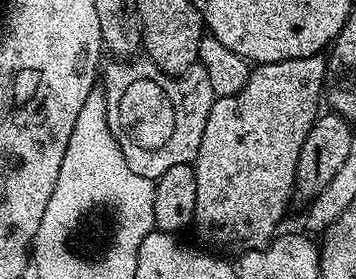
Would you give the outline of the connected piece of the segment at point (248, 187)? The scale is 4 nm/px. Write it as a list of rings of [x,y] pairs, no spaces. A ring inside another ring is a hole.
[[[320,54],[306,56],[298,60],[282,60],[281,62],[261,62],[249,73],[246,84],[234,96],[216,98],[210,108],[210,116],[206,116],[206,129],[202,131],[202,144],[198,148],[198,156],[194,163],[196,171],[196,194],[194,199],[194,216],[192,226],[196,234],[204,242],[209,242],[217,251],[236,250],[260,250],[268,245],[276,237],[281,229],[280,221],[288,210],[288,201],[294,198],[296,188],[296,169],[298,168],[298,152],[302,152],[302,144],[321,113],[322,95],[324,93],[324,68],[326,62]]]

